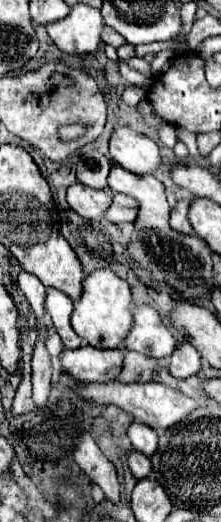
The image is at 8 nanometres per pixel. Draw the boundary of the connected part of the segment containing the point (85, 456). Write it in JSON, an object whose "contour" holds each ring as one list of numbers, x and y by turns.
{"contour":[[84,434,80,444,74,450,74,460,80,470,102,488,108,500,120,502,120,482,116,476,114,464,100,452,98,444,92,440,90,434]]}

